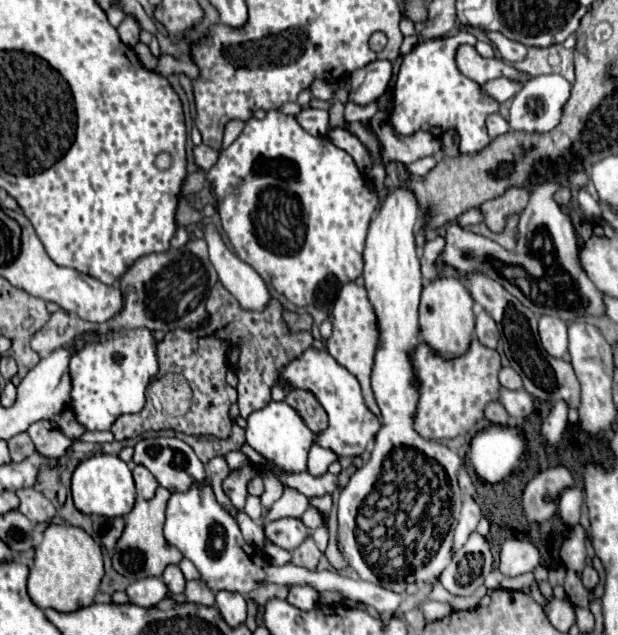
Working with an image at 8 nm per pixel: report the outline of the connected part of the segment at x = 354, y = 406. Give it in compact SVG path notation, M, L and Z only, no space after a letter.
M308 348L302 356L292 360L280 372L280 378L286 380L292 388L312 390L320 400L320 404L324 406L324 410L328 412L330 426L318 434L316 438L318 446L330 448L338 456L360 456L380 430L380 420L364 404L358 380L346 368L342 368L326 350Z

